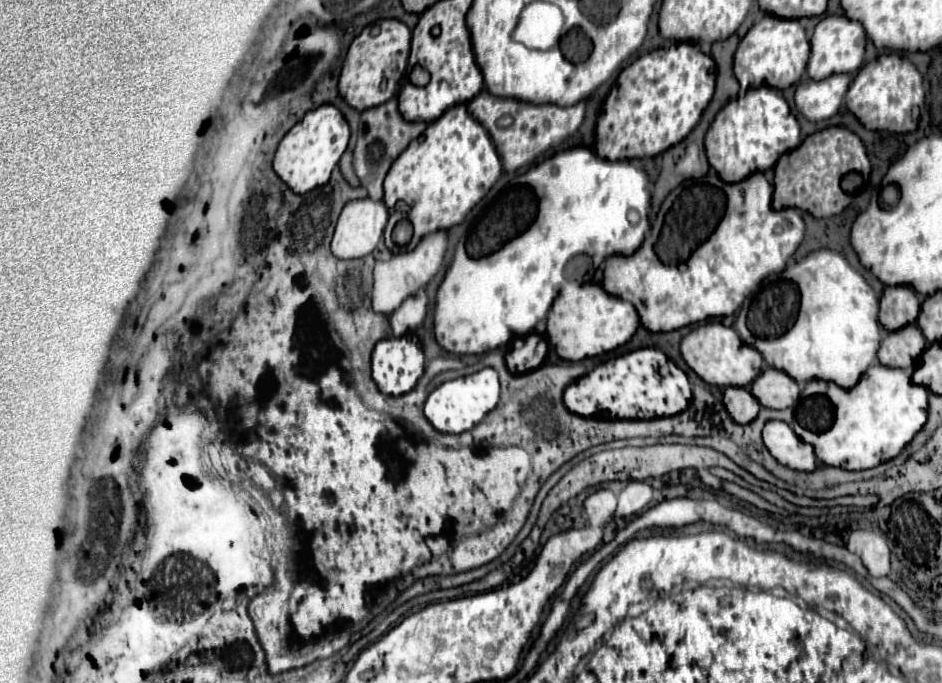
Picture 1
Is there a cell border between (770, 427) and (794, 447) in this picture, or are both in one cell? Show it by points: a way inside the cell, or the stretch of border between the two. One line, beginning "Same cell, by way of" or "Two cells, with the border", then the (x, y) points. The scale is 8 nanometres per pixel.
Same cell, by way of (780, 442)

